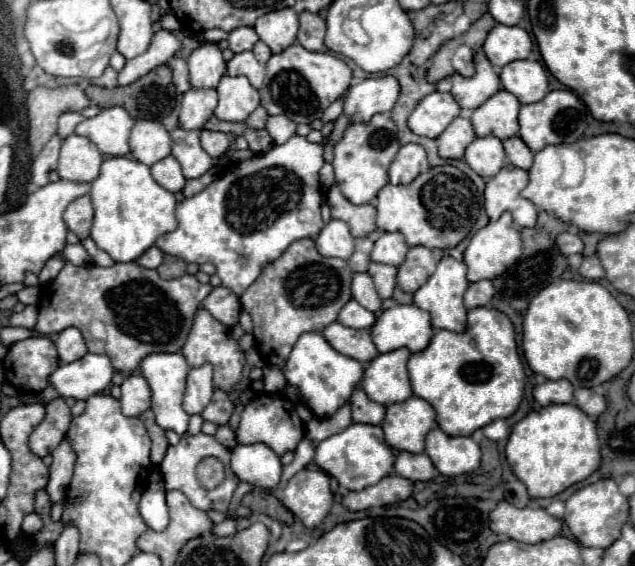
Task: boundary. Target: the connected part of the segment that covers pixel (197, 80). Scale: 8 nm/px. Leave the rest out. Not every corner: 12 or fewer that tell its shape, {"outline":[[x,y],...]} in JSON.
{"outline":[[203,42],[187,64],[191,88],[217,88],[225,60]]}

